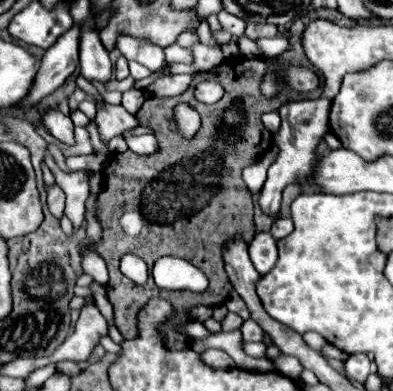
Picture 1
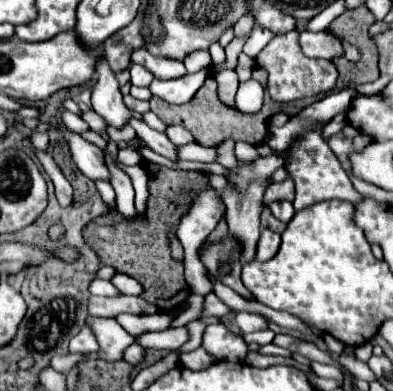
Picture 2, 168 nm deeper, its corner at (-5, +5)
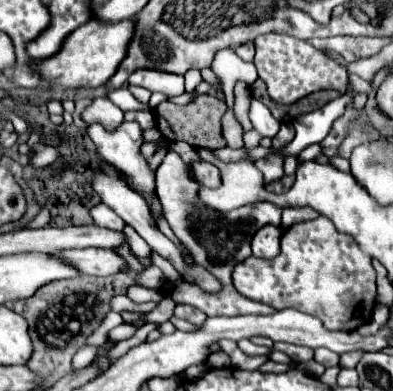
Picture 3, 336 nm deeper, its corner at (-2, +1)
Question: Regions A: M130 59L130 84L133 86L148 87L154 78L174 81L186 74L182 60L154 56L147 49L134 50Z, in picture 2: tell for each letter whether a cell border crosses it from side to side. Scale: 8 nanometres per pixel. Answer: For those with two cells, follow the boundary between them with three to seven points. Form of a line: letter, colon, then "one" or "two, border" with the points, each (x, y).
A: two, border (132, 63), (136, 62), (143, 65), (154, 77)

